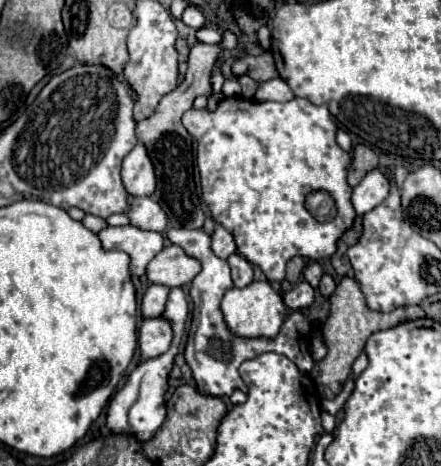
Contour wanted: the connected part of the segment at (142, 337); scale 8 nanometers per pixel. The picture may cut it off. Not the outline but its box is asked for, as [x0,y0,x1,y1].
[139,317,173,363]

